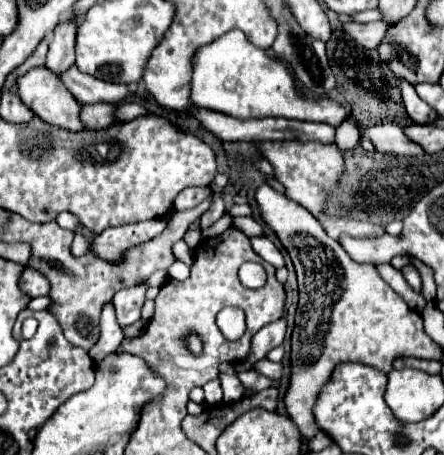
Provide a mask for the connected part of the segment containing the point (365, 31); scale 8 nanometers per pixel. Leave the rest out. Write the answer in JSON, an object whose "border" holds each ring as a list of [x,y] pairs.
{"border":[[[375,21],[375,23],[343,23],[343,31],[357,41],[365,49],[375,49],[381,43],[381,37],[385,35],[385,29],[389,23]]]}

